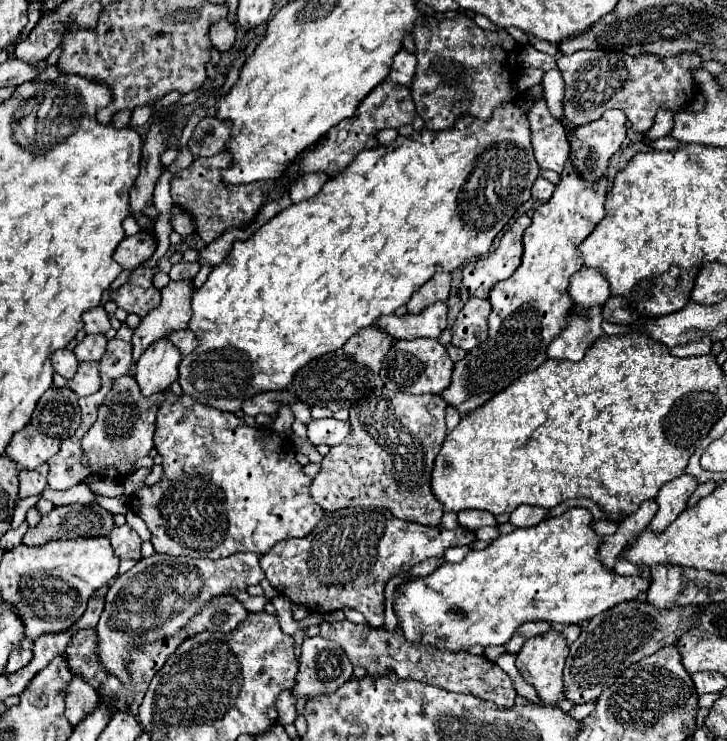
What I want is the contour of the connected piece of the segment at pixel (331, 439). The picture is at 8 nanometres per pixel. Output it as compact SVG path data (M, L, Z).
M310 419L306 423L306 429L308 429L308 439L312 443L316 445L324 443L328 447L334 447L348 435L350 425L348 421L336 421L336 419Z

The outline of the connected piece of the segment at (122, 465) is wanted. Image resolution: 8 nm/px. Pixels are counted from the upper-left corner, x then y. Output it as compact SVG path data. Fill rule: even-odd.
M128 375L126 379L118 379L112 387L112 391L106 395L100 415L96 423L90 427L90 431L82 439L82 449L88 455L92 475L102 479L124 479L130 471L136 459L146 457L152 449L152 437L156 431L156 413L160 407L162 395L150 395L144 399L140 395L140 389L136 387L136 379Z

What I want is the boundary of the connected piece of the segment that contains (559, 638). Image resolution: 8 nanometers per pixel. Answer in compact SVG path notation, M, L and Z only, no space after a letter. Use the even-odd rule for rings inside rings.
M550 629L544 635L536 635L532 639L528 639L520 653L516 655L516 667L520 669L520 673L524 675L524 679L536 687L542 705L558 705L562 701L562 669L564 669L564 661L568 657L568 643L564 639L564 635L556 629Z

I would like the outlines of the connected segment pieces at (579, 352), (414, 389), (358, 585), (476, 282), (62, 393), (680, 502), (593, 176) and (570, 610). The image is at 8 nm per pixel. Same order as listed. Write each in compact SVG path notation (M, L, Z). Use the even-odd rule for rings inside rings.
M572 305L568 313L568 323L564 331L550 343L546 355L550 359L570 359L580 361L586 349L602 335L602 305L576 307Z
M412 339L412 341L394 341L392 349L382 361L380 377L386 389L390 391L402 391L402 393L434 393L440 395L448 385L452 377L454 363L450 361L446 347L440 345L436 339Z
M350 507L350 509L340 509L334 513L324 513L324 517L318 521L314 531L302 539L288 539L280 541L274 547L270 547L264 555L260 555L260 567L266 573L266 579L270 585L282 593L284 597L290 599L290 603L302 605L312 613L330 613L338 611L344 607L352 607L360 611L366 621L374 627L384 625L384 587L386 583L400 575L402 571L412 569L416 563L430 559L430 557L444 557L444 551L448 547L456 545L470 545L476 539L474 531L456 527L456 529L444 529L442 525L438 527L428 527L412 521L402 521L394 517L386 509L366 509L366 507Z
M520 215L514 225L502 235L500 245L494 253L464 265L464 287L472 297L488 299L490 287L494 287L502 279L508 279L518 269L522 259L522 233L528 225L530 217Z
M52 387L40 397L40 401L38 401L38 405L32 413L30 423L12 437L12 441L6 449L6 455L14 463L18 463L20 467L34 469L34 467L46 463L52 455L56 455L60 451L60 443L64 439L68 439L70 435L74 435L78 425L80 425L78 395L74 391L70 391L68 387L64 387L64 389L54 389Z
M688 473L680 475L680 479L674 479L672 483L664 485L654 499L658 503L658 511L656 511L656 517L650 521L648 529L652 533L656 533L656 531L662 533L686 509L686 503L696 487L698 487L696 481Z
M616 109L606 111L602 115L602 119L598 119L598 121L576 127L572 131L572 137L570 137L570 145L572 145L570 159L572 159L574 171L582 179L586 179L590 183L598 183L608 171L608 159L620 149L624 139L626 139L626 115L622 111L616 111Z
M574 507L574 509L568 509L566 513L558 515L558 517L550 517L546 519L544 523L540 523L538 527L530 527L530 529L514 529L512 533L508 535L500 535L498 539L494 539L486 549L482 551L470 551L464 561L460 563L442 563L432 575L428 577L420 577L416 581L408 581L404 585L400 585L396 589L396 599L394 599L394 609L398 613L398 621L400 621L400 627L406 635L408 641L414 641L414 643L432 643L432 645L438 645L438 647L444 647L444 649L452 649L452 651L458 651L458 649L466 649L466 647L472 647L476 643L480 643L482 647L486 645L504 645L516 631L516 627L520 627L520 623L524 621L532 621L532 619L540 619L540 621L548 621L548 623L562 623L562 625L570 625L570 623L584 623L588 619L592 619L594 615L602 613L602 611L608 611L612 609L614 605L618 603L624 603L624 601L634 601L640 593L648 591L652 579L650 577L640 577L640 575L618 575L613 570L609 570L598 559L598 549L600 549L600 543L604 543L604 537L598 535L594 529L592 529L592 515L588 509L582 509L582 507Z

